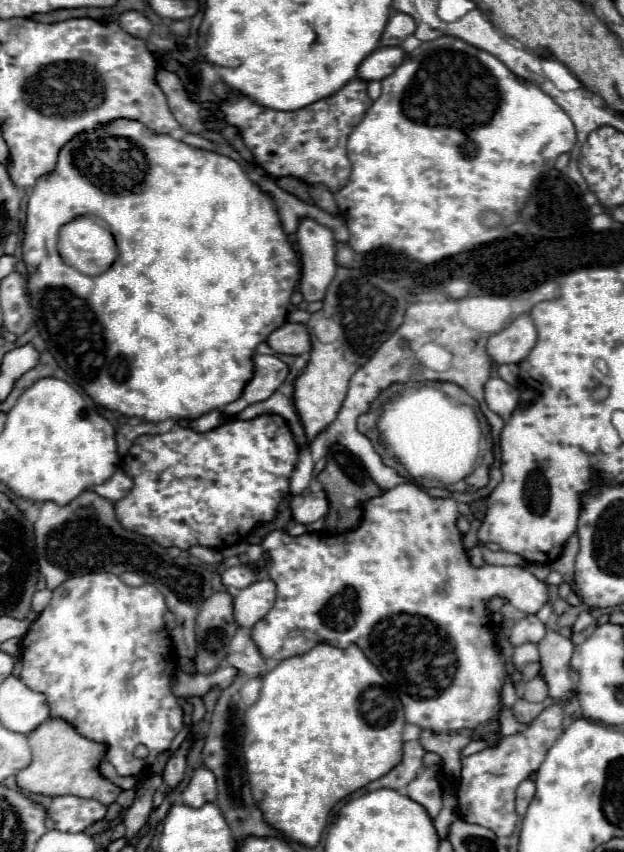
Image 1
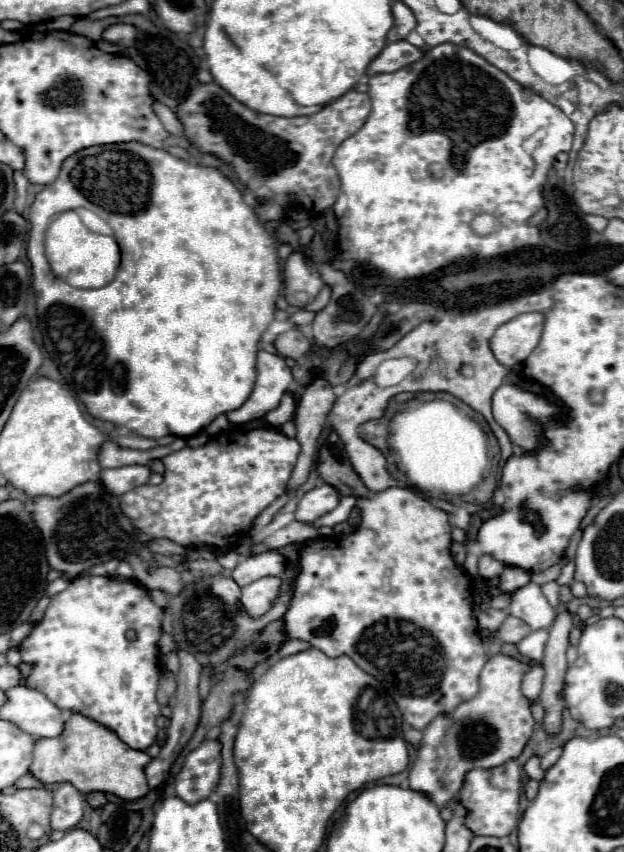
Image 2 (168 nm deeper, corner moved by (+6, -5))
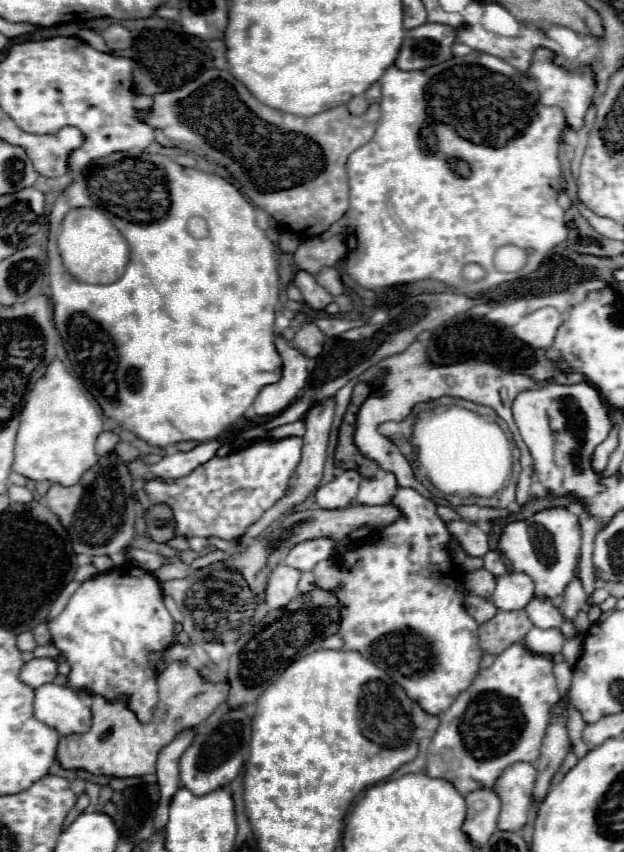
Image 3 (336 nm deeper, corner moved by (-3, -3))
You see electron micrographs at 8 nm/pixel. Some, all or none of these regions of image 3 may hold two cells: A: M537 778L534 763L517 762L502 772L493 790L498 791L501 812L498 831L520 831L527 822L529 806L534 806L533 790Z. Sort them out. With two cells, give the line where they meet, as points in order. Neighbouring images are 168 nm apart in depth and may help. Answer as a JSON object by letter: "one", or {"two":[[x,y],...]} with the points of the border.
{"A":"one"}

